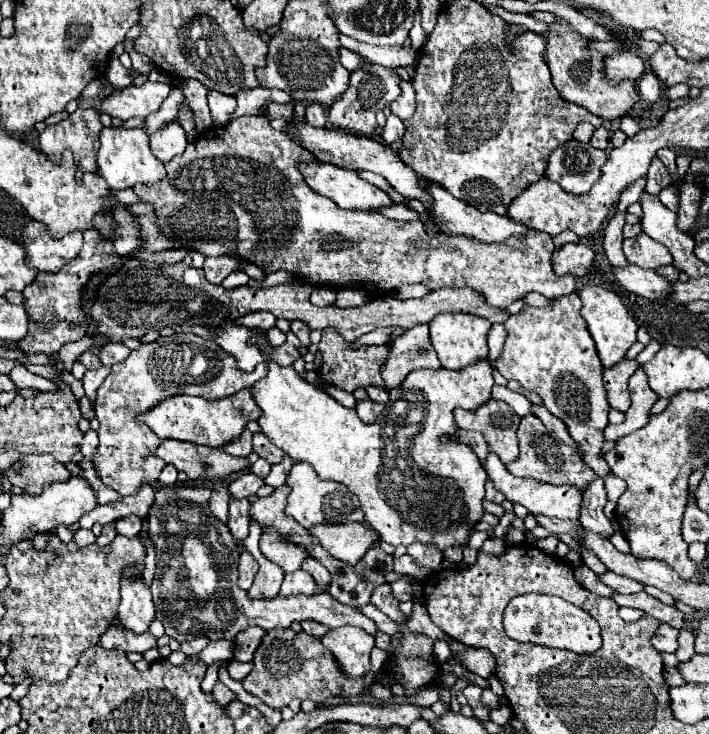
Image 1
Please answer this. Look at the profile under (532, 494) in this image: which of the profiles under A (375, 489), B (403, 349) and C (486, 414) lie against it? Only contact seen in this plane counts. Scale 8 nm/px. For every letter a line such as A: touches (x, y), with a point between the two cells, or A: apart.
A: touches (485, 471)
B: apart
C: touches (497, 456)

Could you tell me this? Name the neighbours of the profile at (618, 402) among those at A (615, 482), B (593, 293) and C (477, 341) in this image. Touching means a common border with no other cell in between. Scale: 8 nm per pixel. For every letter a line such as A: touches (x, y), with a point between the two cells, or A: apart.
A: apart
B: touches (615, 363)
C: apart

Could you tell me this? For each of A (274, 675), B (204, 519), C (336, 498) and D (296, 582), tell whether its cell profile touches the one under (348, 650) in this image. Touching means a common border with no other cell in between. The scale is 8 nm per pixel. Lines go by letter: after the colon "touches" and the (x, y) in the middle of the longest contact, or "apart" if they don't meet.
A: touches (336, 663)
B: touches (355, 626)
C: apart
D: apart

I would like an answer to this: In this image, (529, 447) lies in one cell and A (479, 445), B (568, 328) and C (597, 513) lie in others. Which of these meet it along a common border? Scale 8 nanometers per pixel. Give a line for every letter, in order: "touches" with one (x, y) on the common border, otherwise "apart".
A: apart
B: touches (589, 467)
C: touches (589, 483)

